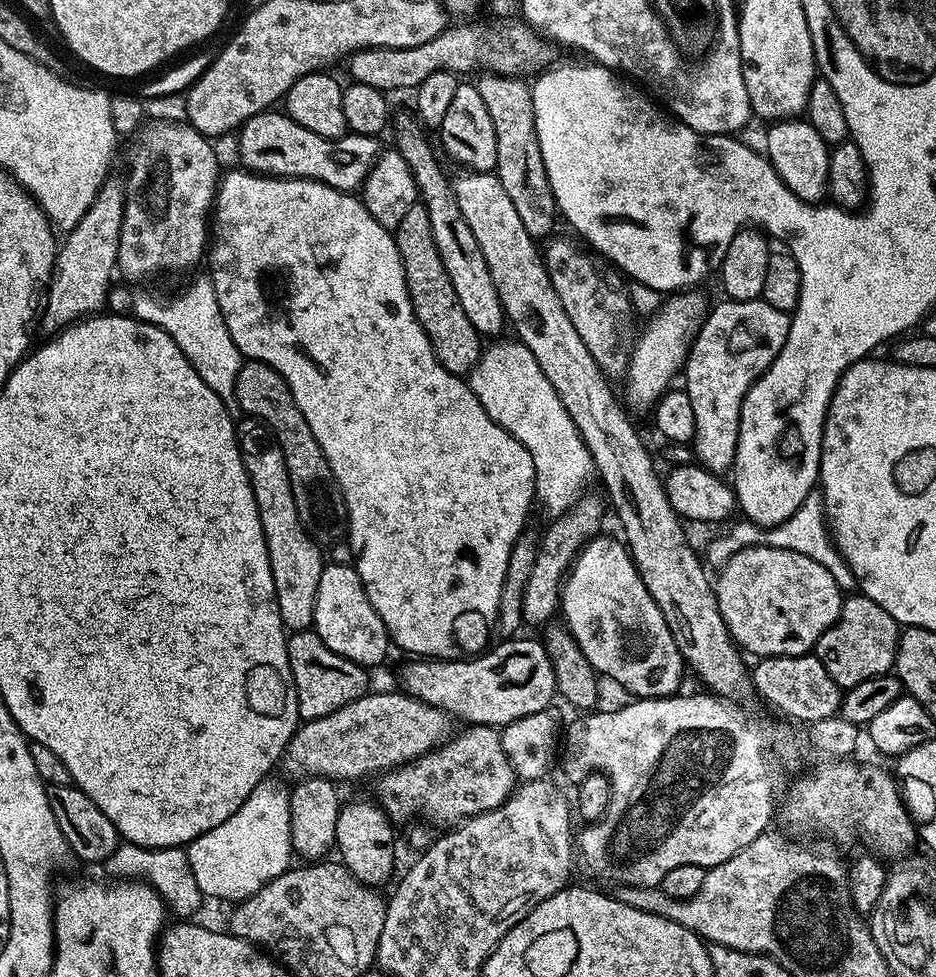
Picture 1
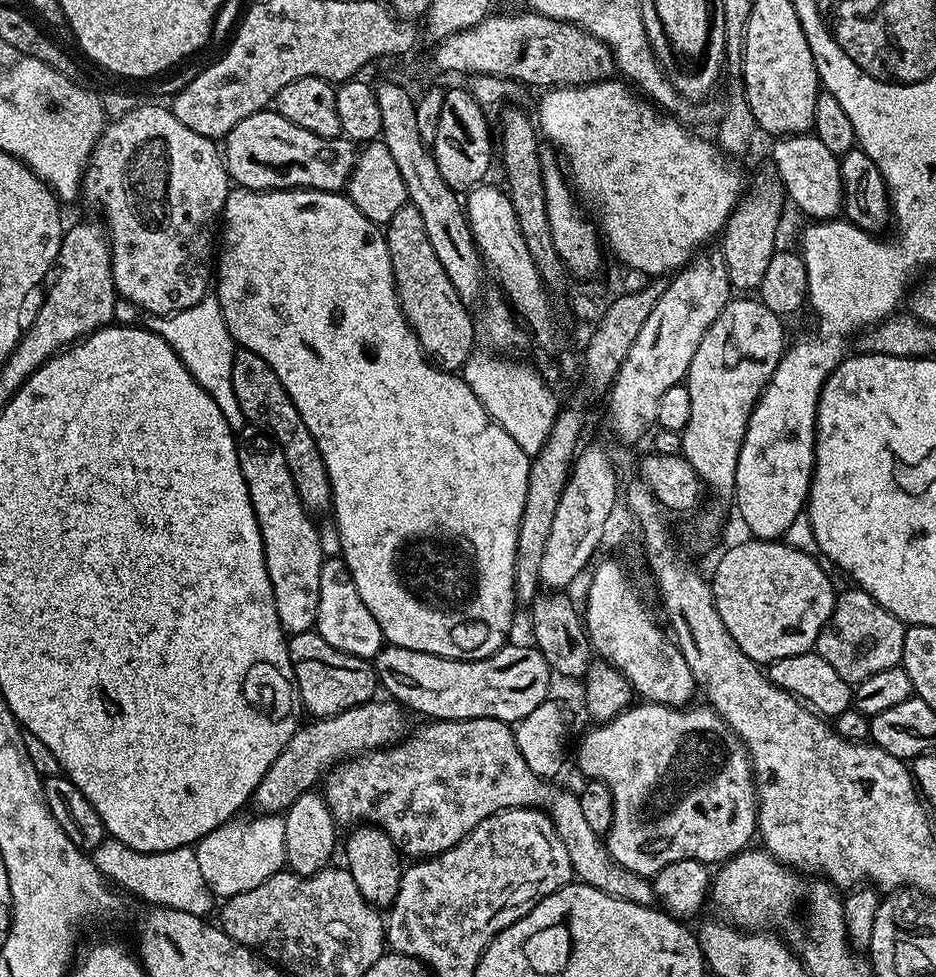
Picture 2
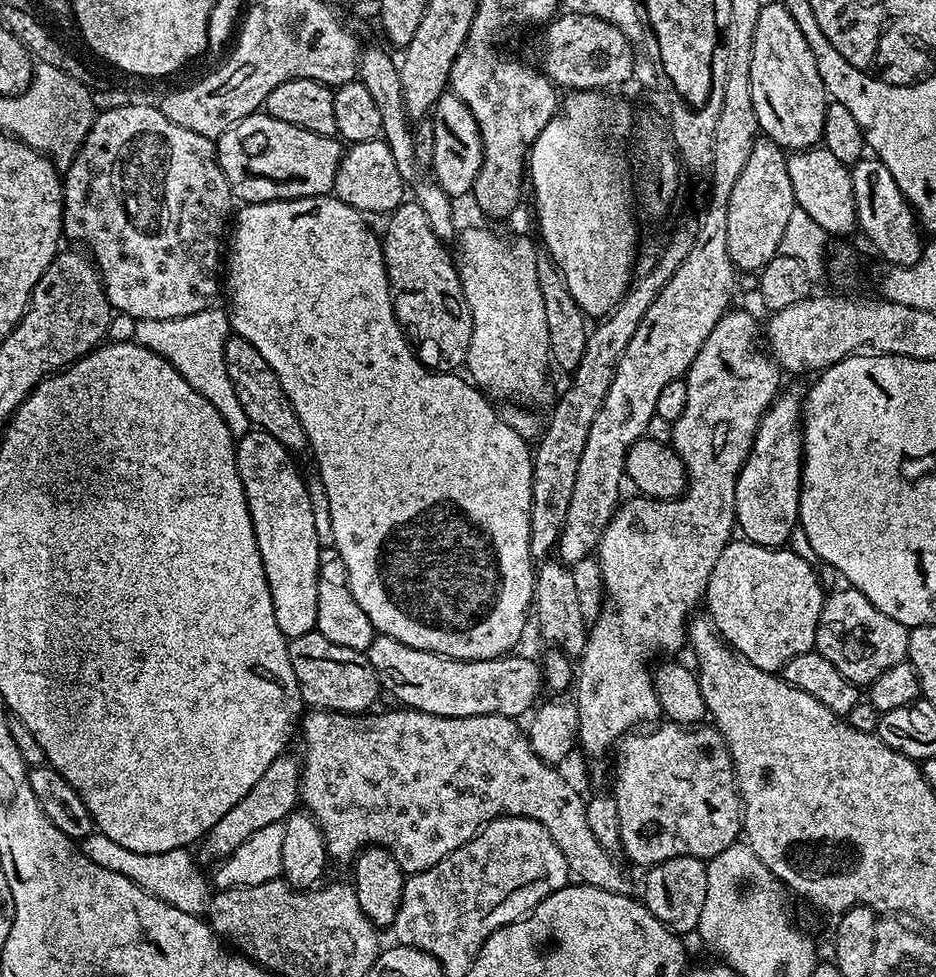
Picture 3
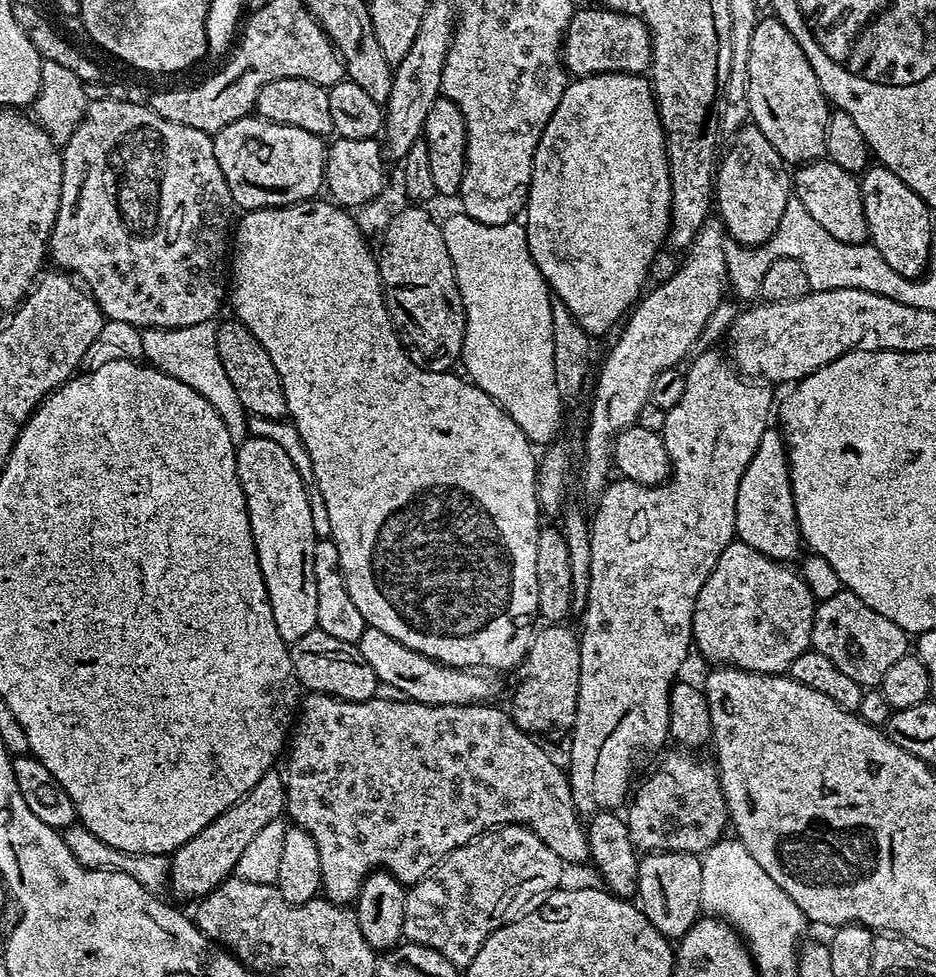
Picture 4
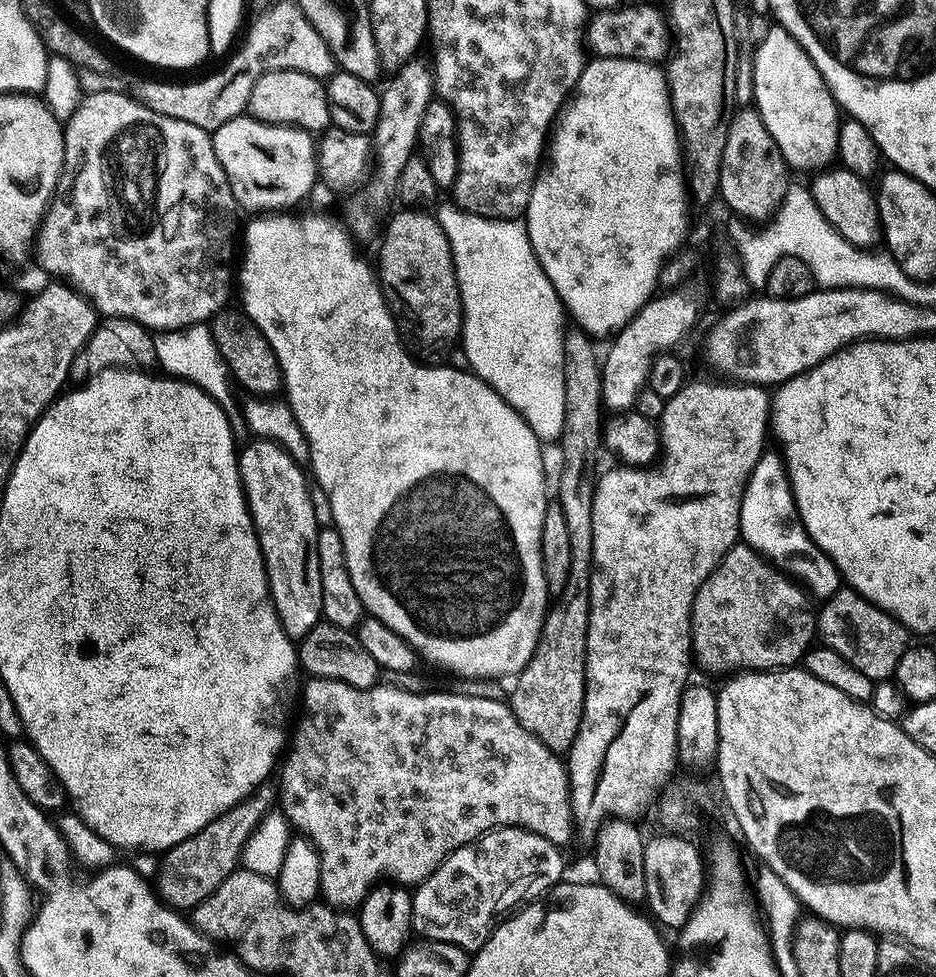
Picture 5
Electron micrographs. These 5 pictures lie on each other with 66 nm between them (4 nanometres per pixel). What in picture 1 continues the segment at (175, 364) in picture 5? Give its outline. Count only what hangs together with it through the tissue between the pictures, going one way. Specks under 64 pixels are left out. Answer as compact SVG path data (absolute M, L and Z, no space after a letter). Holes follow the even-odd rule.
M207 275L198 277L193 284L186 285L177 296L172 296L169 300L164 296L140 292L132 308L136 319L158 326L166 330L170 338L174 338L182 354L186 354L194 370L198 370L202 382L206 382L206 386L210 386L214 394L218 394L226 402L235 401L236 379L242 357L238 346L234 346L234 338L230 338L230 330L226 330L226 322L218 306L218 294L214 294L214 286Z

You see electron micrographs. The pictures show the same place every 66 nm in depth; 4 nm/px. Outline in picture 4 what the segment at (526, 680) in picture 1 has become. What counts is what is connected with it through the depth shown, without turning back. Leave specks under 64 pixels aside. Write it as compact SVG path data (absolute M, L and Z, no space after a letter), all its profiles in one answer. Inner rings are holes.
M371 626L365 627L364 633L362 634L362 638L358 641L358 647L360 653L362 654L362 658L366 658L366 662L370 662L370 666L374 666L374 674L376 675L377 681L384 682L384 680L388 680L388 684L392 688L397 688L399 695L401 697L407 698L409 700L418 700L423 704L478 704L481 702L491 701L493 698L491 696L496 696L500 692L500 684L495 680L495 675L485 674L480 670L469 670L467 668L452 668L448 664L442 664L438 660L431 660L429 656L424 656L420 652L415 652L413 648L410 646L406 646L402 642L398 642L394 638L390 638L390 634L385 634L382 630L378 630L377 628L373 628Z

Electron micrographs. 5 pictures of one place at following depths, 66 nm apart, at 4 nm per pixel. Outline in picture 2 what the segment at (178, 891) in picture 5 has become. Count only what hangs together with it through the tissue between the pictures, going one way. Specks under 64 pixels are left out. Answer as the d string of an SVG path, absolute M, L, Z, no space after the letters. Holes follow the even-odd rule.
M373 698L336 716L316 718L310 724L301 725L270 770L266 770L262 782L258 782L255 811L260 814L284 814L296 798L304 792L313 791L322 777L337 764L353 756L362 756L365 752L383 750L403 740L410 728L404 715L405 709L391 699L380 701L380 698Z

